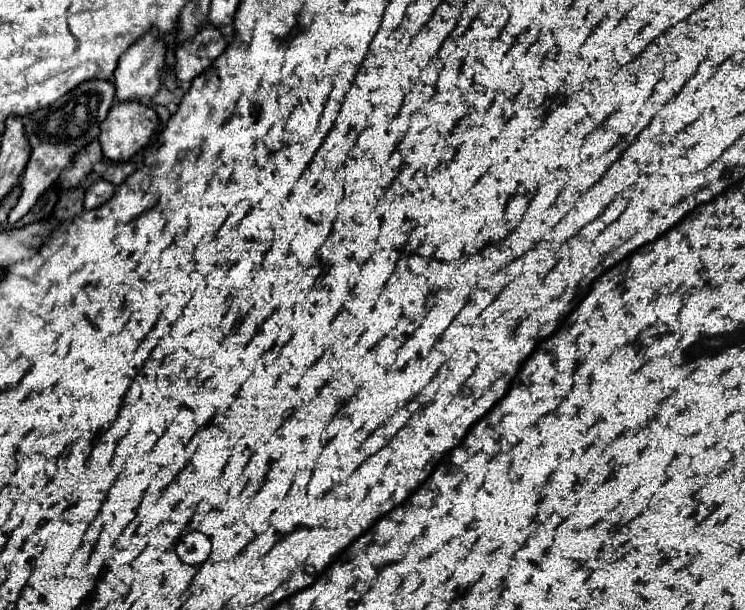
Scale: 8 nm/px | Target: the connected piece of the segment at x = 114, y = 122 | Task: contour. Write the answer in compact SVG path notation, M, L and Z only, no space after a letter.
M138 100L114 102L114 106L110 108L106 120L100 126L100 136L98 136L104 158L108 158L112 162L130 160L142 146L146 146L150 142L156 126L158 126L158 116L150 106L146 106L146 104L138 102Z

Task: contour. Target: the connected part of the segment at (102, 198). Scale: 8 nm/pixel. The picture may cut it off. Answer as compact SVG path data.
M98 180L94 182L84 196L84 210L94 210L98 206L102 206L102 202L106 202L112 194L114 194L114 184L106 182L106 180Z

